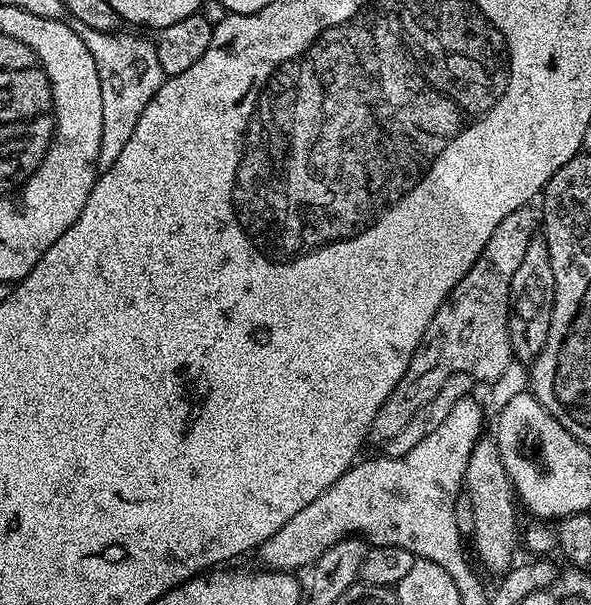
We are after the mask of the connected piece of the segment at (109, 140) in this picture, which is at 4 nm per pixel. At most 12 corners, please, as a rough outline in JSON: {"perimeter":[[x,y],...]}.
{"perimeter":[[77,24],[100,77],[99,172],[164,78],[151,40]]}

